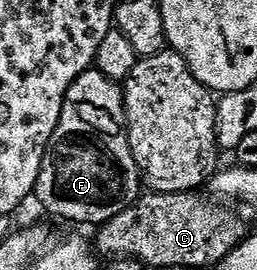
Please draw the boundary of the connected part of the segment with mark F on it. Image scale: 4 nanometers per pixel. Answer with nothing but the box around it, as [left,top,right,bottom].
[36,68,144,224]

